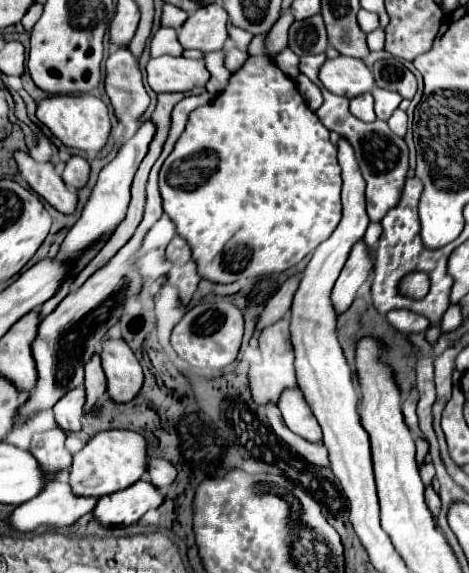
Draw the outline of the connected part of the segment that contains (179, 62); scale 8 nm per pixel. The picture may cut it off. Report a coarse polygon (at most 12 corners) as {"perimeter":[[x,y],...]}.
{"perimeter":[[159,56],[147,64],[153,92],[205,86],[203,60]]}

